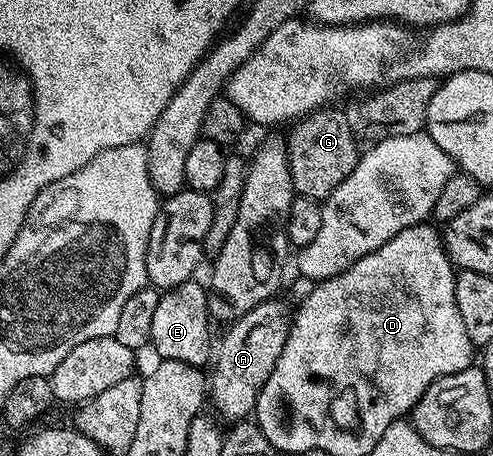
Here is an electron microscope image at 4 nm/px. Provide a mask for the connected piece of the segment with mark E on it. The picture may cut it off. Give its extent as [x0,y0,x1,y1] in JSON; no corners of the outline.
[148,278,211,368]

